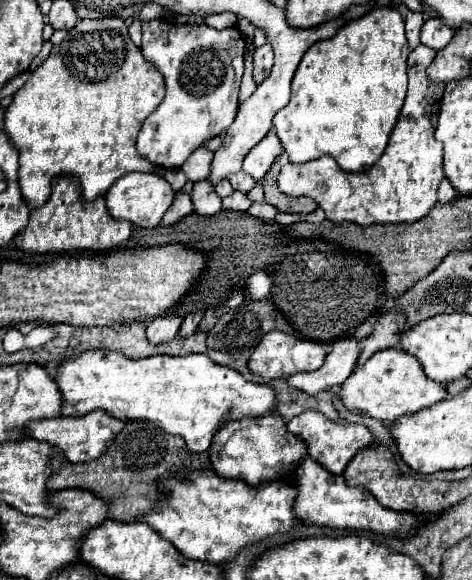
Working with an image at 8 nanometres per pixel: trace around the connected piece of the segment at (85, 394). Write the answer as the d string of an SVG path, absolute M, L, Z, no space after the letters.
M90 350L68 358L68 362L58 368L54 380L64 398L64 416L82 416L100 408L124 422L152 422L168 434L182 436L190 452L208 450L216 430L230 420L260 418L278 412L276 390L272 386L248 382L240 372L212 362L206 354L130 360L120 352Z

